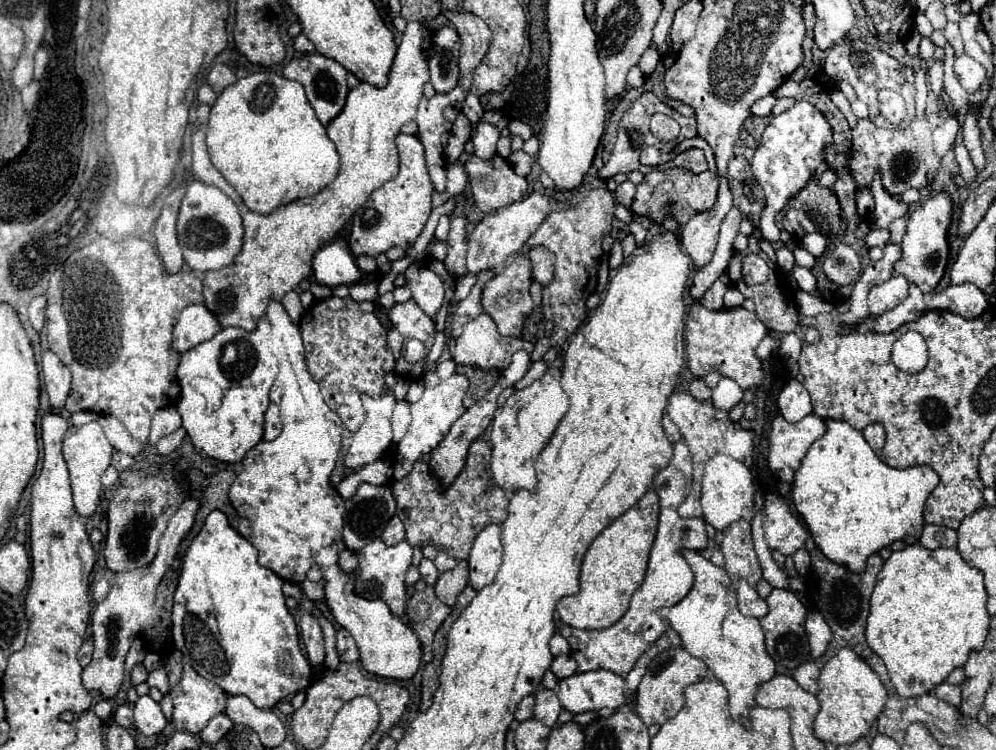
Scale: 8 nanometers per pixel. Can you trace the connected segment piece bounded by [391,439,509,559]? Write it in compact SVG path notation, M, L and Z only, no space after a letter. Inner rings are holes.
M477 439L469 449L465 469L449 487L443 487L443 483L435 481L435 477L431 475L429 455L417 461L415 469L411 469L407 477L391 483L397 501L397 517L405 525L409 545L433 545L437 549L445 549L457 559L465 559L469 555L473 539L483 527L491 523L501 525L505 521L509 495L493 481L489 459L491 447L483 439Z

